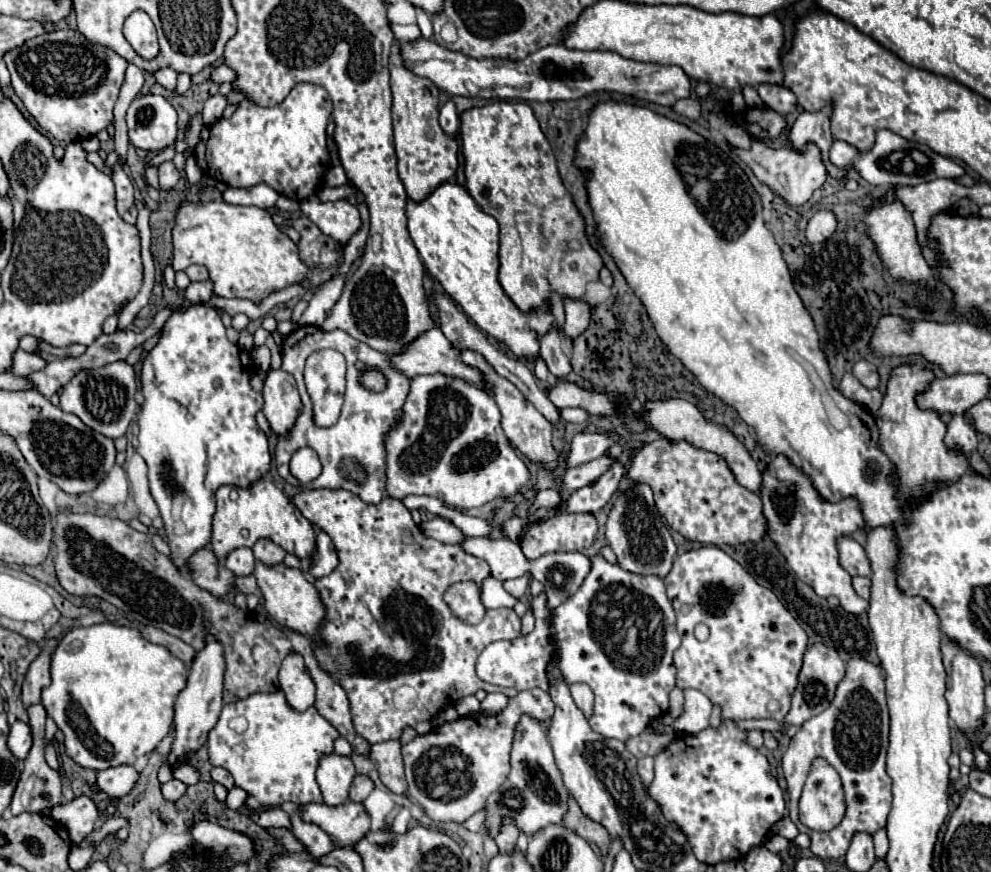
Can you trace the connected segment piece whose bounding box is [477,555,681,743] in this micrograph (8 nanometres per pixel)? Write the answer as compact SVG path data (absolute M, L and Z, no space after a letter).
M603 555L591 557L591 571L581 583L579 591L567 597L559 607L547 607L545 591L531 599L531 611L535 615L535 629L513 641L495 641L485 647L477 659L477 675L493 685L515 687L517 691L539 687L549 689L547 665L551 659L557 661L557 667L563 673L567 685L587 683L595 693L595 711L589 719L589 725L595 733L601 733L609 739L627 741L641 735L653 719L661 717L669 709L669 693L675 687L675 665L673 651L681 645L681 639L675 631L675 611L667 597L667 589L659 577L653 575L635 575L619 565L609 563Z

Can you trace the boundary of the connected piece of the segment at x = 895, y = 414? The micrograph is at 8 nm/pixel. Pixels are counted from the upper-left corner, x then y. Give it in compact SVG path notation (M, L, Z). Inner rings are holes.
M899 365L891 371L887 381L887 393L881 409L875 413L879 427L879 445L891 457L895 465L895 483L899 485L899 497L925 497L941 481L949 485L969 471L969 457L961 449L949 449L943 441L947 425L935 409L921 409L915 403L919 393L925 393L935 381L935 373L919 365Z

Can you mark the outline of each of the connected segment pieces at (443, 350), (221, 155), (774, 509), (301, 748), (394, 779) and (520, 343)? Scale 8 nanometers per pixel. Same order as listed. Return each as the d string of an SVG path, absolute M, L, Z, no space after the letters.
M439 327L431 329L429 333L425 333L425 337L419 337L417 341L413 341L413 345L409 345L409 349L405 349L405 353L401 353L401 357L391 357L391 361L393 361L393 367L401 369L407 377L441 373L445 377L463 379L465 383L491 393L491 385L485 381L485 375L477 367L471 367L471 365L467 365L467 363L461 361L461 351L449 343L449 339L441 333Z
M311 83L295 85L277 107L259 107L251 101L241 101L229 119L217 119L213 125L201 129L201 141L195 145L193 155L199 169L209 169L213 179L229 187L247 189L265 183L301 203L319 193L323 177L331 169L325 131L331 111L329 93Z
M777 455L771 459L769 467L763 471L761 487L763 513L769 521L769 537L781 549L787 565L815 589L819 597L835 595L841 601L841 607L847 613L859 615L865 613L869 601L861 599L851 585L851 575L841 569L837 561L835 541L841 535L849 535L857 529L863 529L863 517L855 499L845 499L839 503L825 503L819 493L811 487L811 481L805 473L793 467L785 457Z
M281 691L277 693L253 693L247 699L227 703L223 705L223 711L219 715L217 725L211 729L207 739L209 749L209 761L213 767L227 769L233 779L235 787L243 789L247 793L245 797L245 809L249 811L261 811L269 807L281 807L287 801L293 803L321 803L321 791L315 781L315 769L317 761L325 753L333 753L333 741L339 737L337 729L325 721L315 707L309 707L303 713L293 711L285 695Z
M385 741L385 743L371 745L371 759L377 763L379 779L383 781L383 785L397 795L405 795L407 781L405 781L403 757L401 757L401 743Z
M445 183L439 185L425 201L413 203L407 201L407 219L409 219L409 233L411 239L423 259L423 265L427 267L429 275L437 279L449 297L453 297L465 311L467 317L475 321L479 329L483 329L487 335L495 337L497 341L505 343L515 357L523 357L527 361L535 361L539 357L539 337L543 337L555 323L557 317L551 311L551 299L545 301L543 307L531 309L529 313L521 311L503 291L499 283L499 223L495 217L487 215L473 197L457 183Z

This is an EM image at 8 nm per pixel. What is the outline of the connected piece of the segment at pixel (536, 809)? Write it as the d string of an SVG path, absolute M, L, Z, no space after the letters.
M523 717L515 729L513 751L511 751L511 773L507 781L487 799L485 803L485 833L495 839L503 827L503 819L511 817L515 827L533 837L547 825L563 825L563 817L569 809L569 791L563 785L561 771L555 765L551 745L545 729L531 717Z

